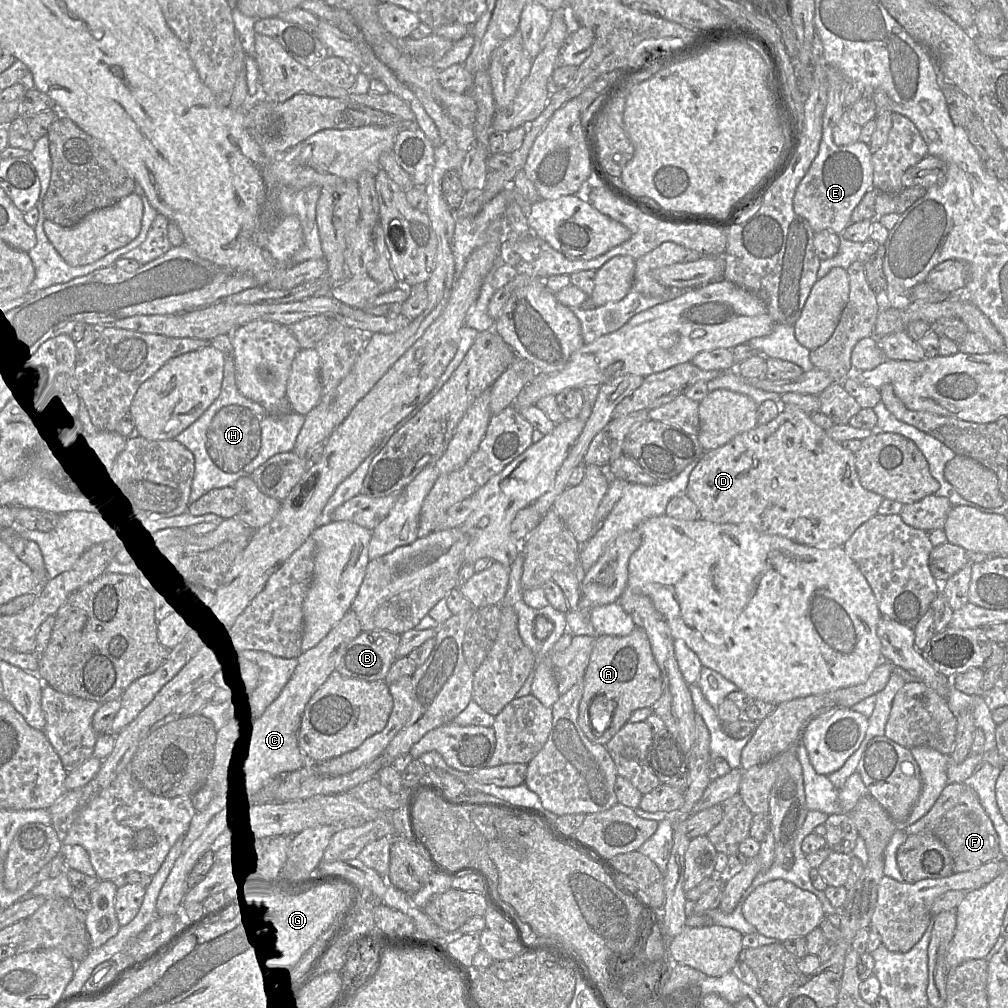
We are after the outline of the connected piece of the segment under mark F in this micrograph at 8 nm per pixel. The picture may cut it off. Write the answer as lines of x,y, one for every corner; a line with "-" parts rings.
964,783
947,784
927,814
910,825
899,827
904,827
904,832
908,836
914,834
931,834
938,838
951,854
953,873
970,871
989,861
1002,859
999,849
999,838
992,821
982,807
976,792

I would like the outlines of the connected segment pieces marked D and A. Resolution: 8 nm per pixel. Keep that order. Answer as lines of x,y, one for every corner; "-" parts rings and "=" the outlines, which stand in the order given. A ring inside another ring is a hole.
794,405
781,406
779,414
770,422
736,435
721,447
705,451
690,473
685,493
695,503
699,518
716,524
748,524
758,532
783,536
807,546
844,546
863,523
878,514
878,508
885,499
882,495
869,491
861,485
855,464
855,453
830,438
823,428
811,420
810,416
=
636,627
629,635
597,636
584,675
584,691
579,705
578,723
585,736
595,744
606,745
628,723
632,713
640,708
652,708
663,692
660,668
653,656
646,632
-
597,696
605,696
616,703
606,731
597,736
590,722
589,708

